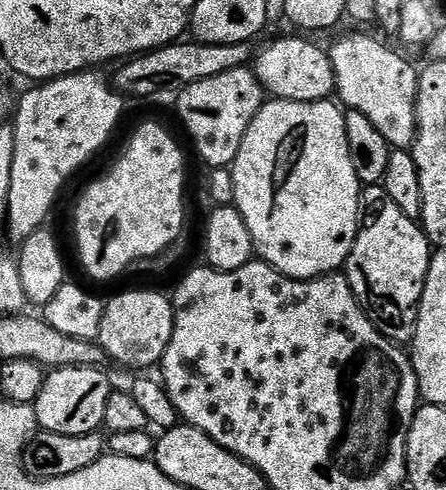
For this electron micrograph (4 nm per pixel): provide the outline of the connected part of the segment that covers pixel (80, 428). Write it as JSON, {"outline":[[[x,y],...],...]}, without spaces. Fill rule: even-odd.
{"outline":[[[60,366],[46,374],[40,388],[40,396],[32,403],[33,421],[39,422],[47,434],[60,436],[84,436],[95,433],[102,426],[104,408],[108,408],[108,396],[112,393],[110,378],[105,369],[96,366]]]}

